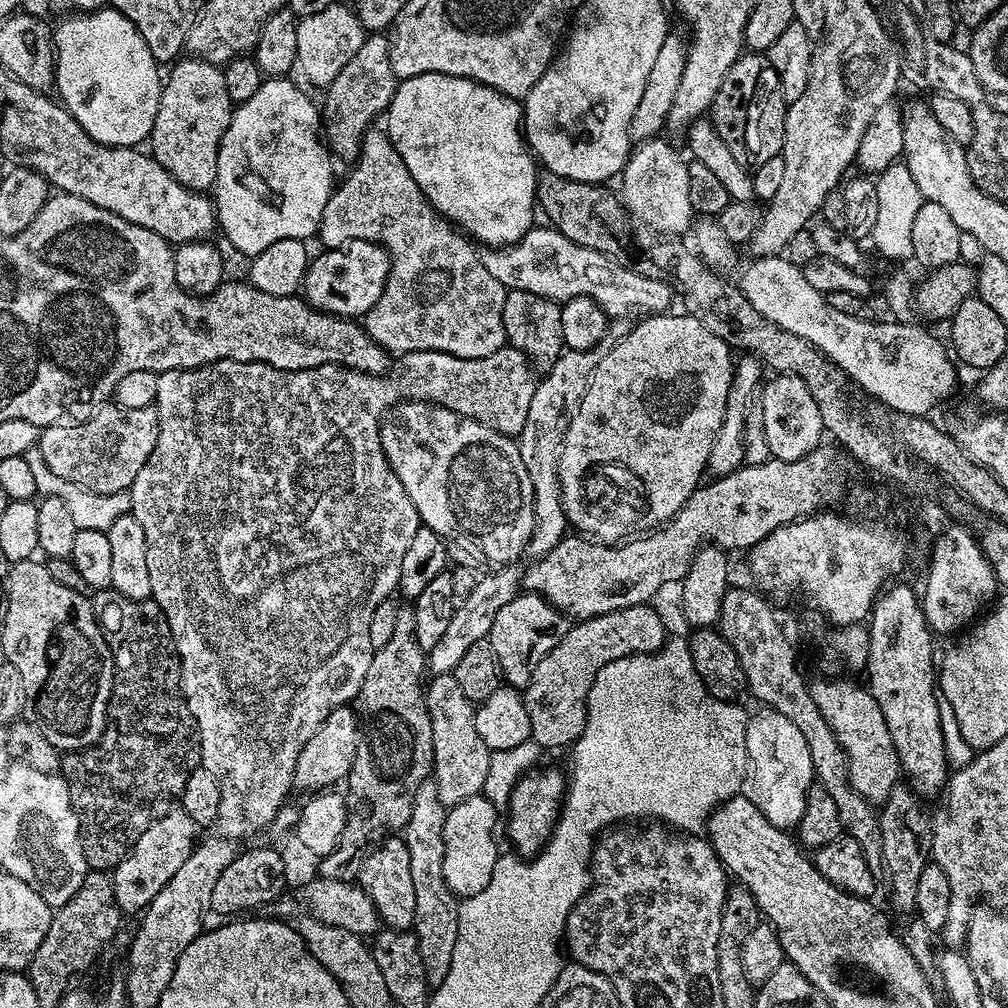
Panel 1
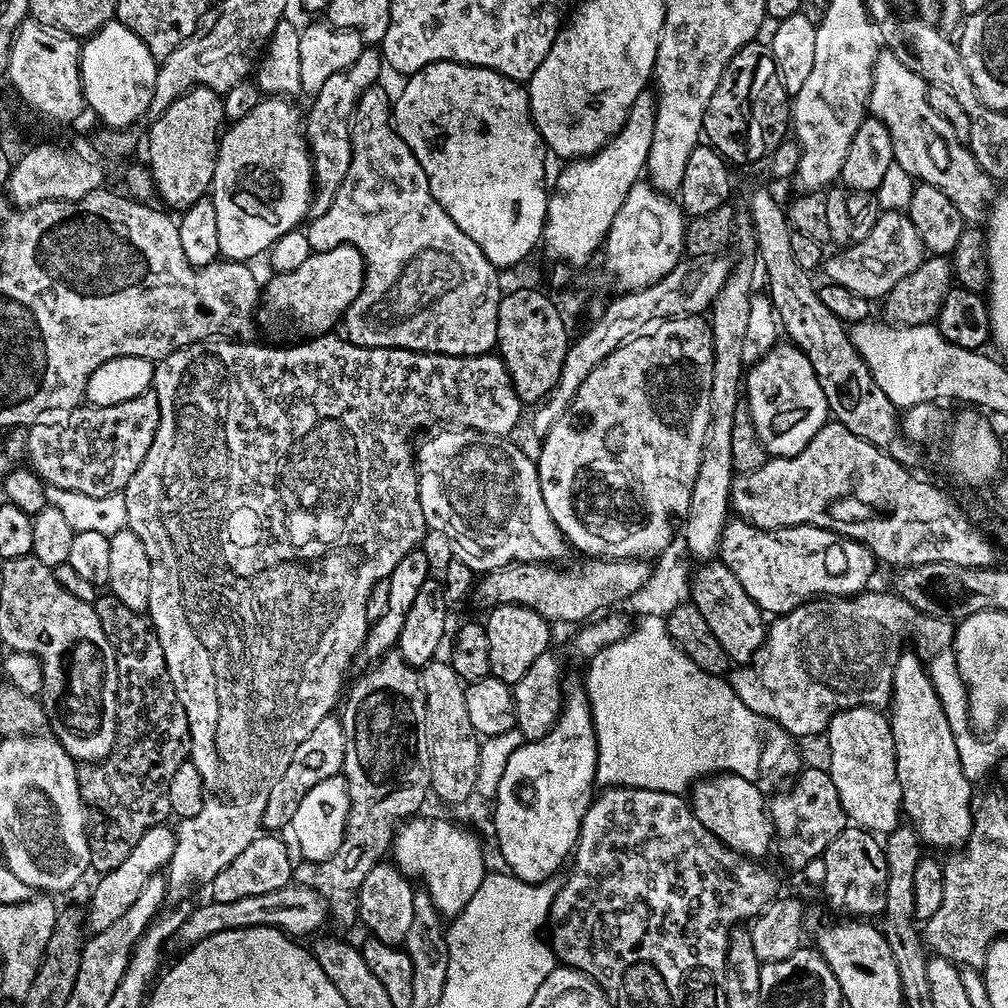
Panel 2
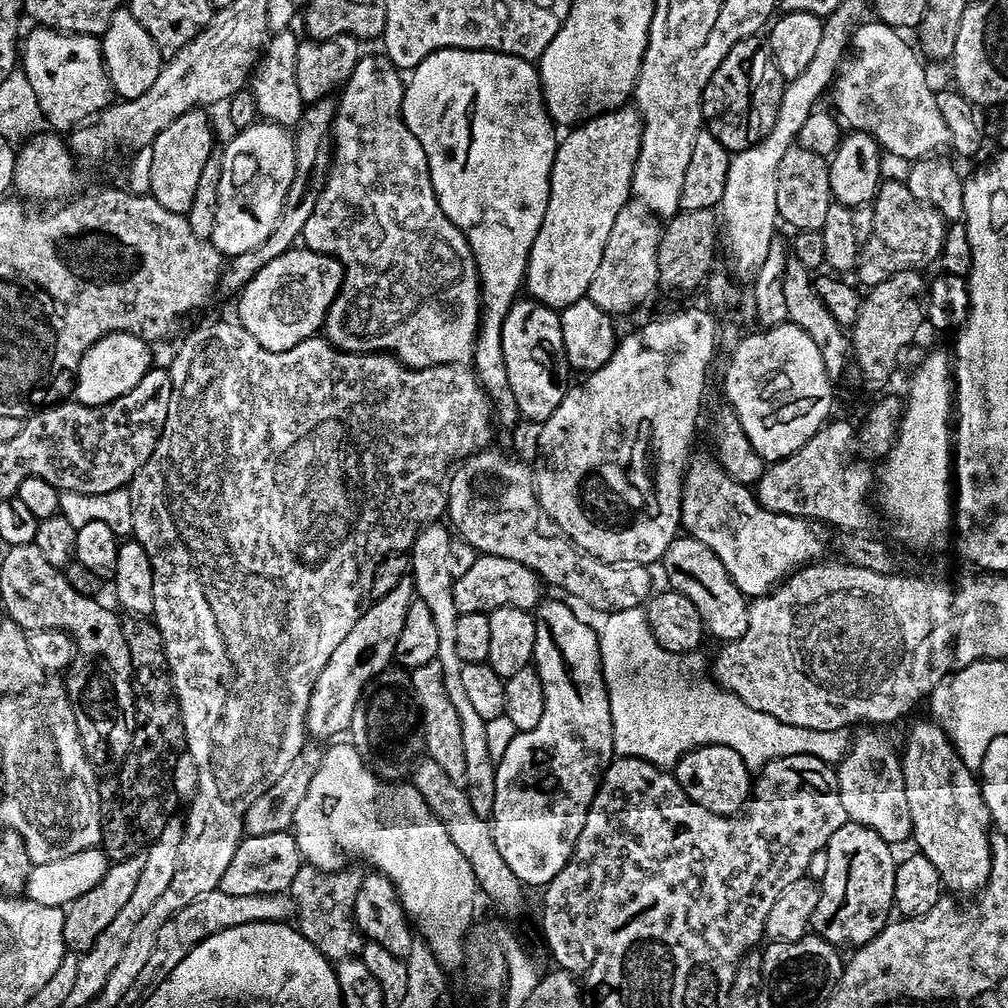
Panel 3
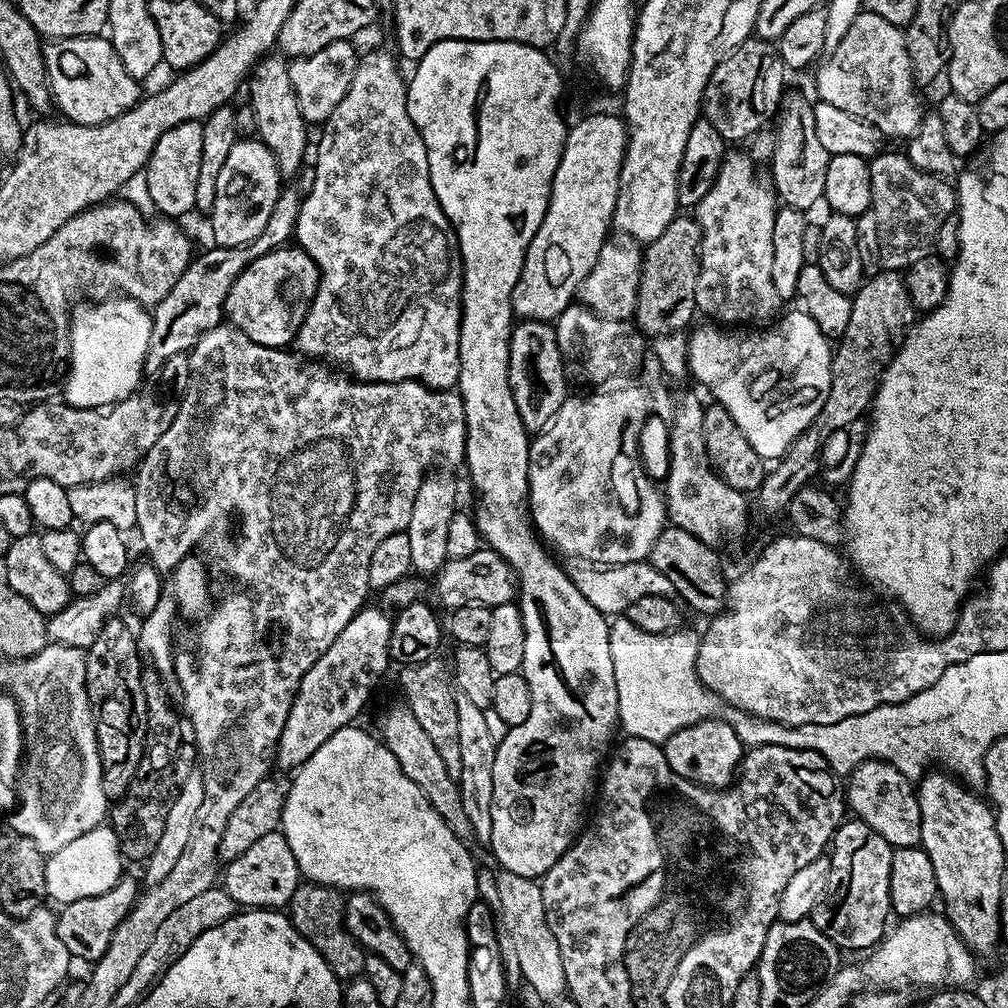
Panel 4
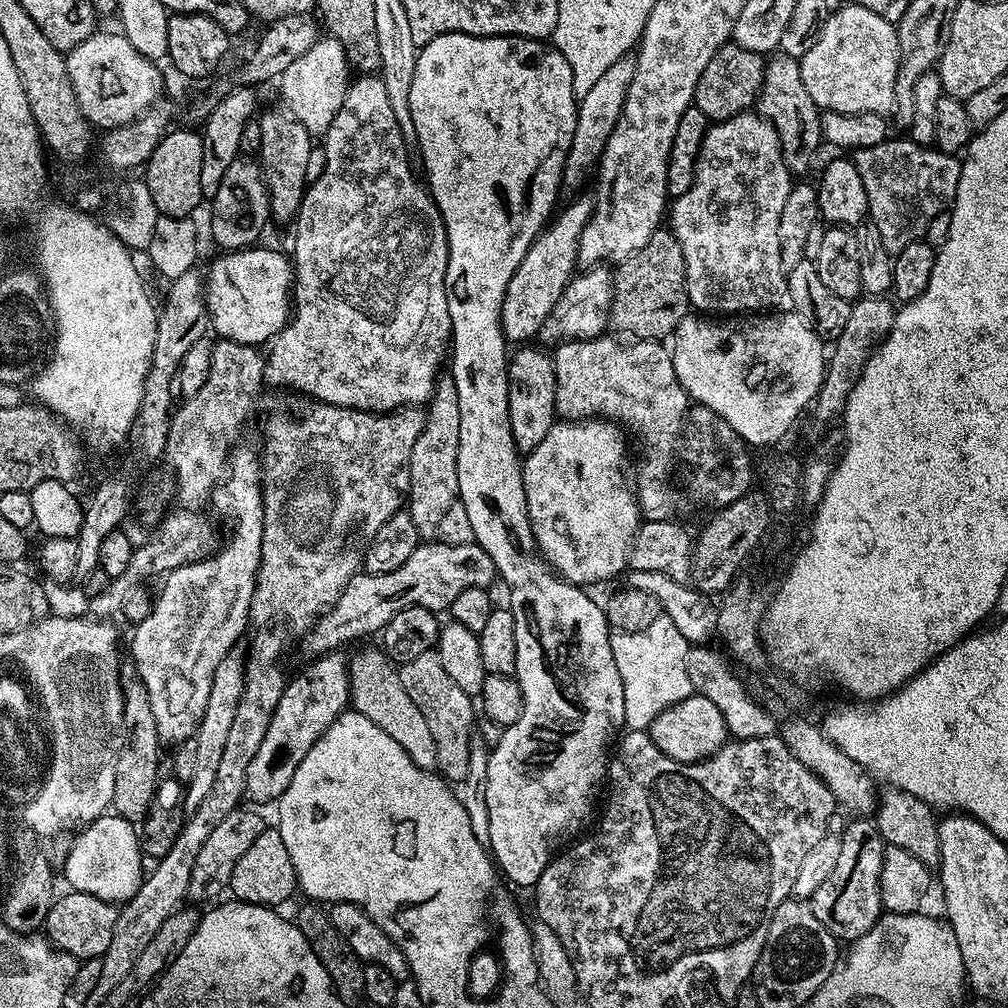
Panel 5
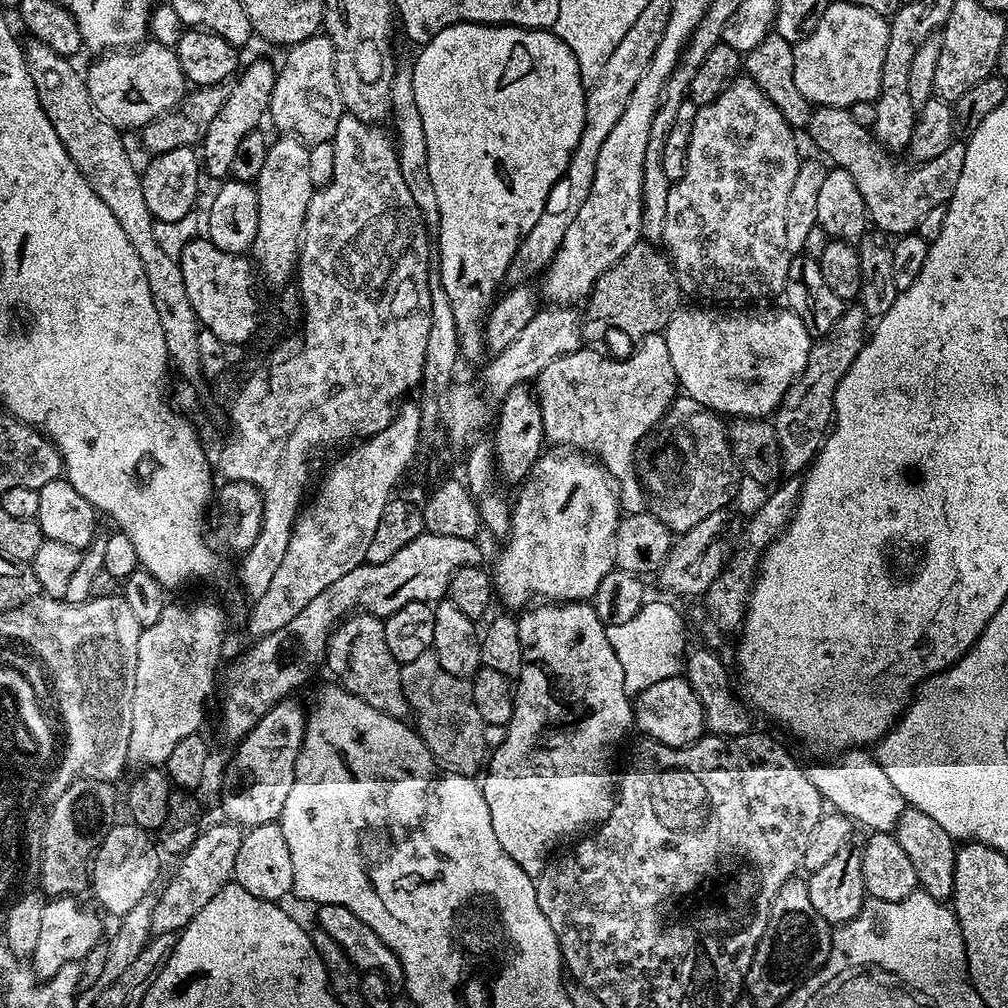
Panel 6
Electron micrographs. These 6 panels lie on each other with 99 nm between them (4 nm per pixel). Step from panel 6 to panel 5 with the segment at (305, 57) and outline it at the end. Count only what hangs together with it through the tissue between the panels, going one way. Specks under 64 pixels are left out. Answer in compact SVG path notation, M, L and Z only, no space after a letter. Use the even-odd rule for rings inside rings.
M325 35L323 38L317 38L314 46L302 54L302 58L297 58L295 62L290 62L286 70L278 78L280 84L280 96L284 99L283 107L288 115L293 116L314 138L323 137L324 133L330 130L330 122L334 122L334 114L342 110L342 102L348 93L350 83L350 65L346 58L346 50L342 50L342 42L338 42L334 37Z

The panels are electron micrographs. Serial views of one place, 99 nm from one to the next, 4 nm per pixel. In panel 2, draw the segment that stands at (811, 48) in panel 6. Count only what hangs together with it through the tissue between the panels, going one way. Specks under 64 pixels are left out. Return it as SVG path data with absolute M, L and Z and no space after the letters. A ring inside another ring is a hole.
M888 50L881 51L874 66L868 112L886 126L892 139L893 161L900 164L913 181L938 186L938 190L958 206L958 214L962 214L965 222L983 221L994 199L994 181L978 166L967 143L954 134L954 126L930 106L925 77L905 60L899 60Z

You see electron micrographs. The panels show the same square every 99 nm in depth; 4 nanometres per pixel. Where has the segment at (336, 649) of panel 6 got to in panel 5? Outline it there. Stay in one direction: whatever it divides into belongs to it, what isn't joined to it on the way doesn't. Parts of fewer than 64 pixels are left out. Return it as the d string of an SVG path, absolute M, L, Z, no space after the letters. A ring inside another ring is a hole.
M379 647L364 648L361 652L350 656L348 660L348 690L351 707L355 711L366 714L366 718L370 718L370 722L374 722L374 726L382 726L382 730L386 730L386 734L390 734L390 738L394 738L394 742L398 742L402 746L402 750L406 750L406 754L410 754L410 758L418 767L429 770L436 768L436 751L434 750L434 738L430 735L430 726L427 724L422 710L418 710L418 706L414 706L414 701L410 699L410 694L406 694L406 686L402 686L402 678L397 665L388 659L388 655L384 651Z

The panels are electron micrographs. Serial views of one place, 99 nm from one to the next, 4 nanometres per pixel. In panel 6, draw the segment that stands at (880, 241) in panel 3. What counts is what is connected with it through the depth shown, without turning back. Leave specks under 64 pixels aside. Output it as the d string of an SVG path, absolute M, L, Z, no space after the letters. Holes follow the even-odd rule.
M813 107L806 125L807 132L809 138L833 160L831 163L835 167L846 170L846 174L854 178L868 207L869 221L892 238L915 233L926 210L934 210L939 204L947 205L954 194L954 186L958 186L968 149L967 143L954 142L946 146L938 158L916 164L909 172L904 168L896 172L896 164L892 161L895 159L876 143L869 129L860 125L849 109Z

